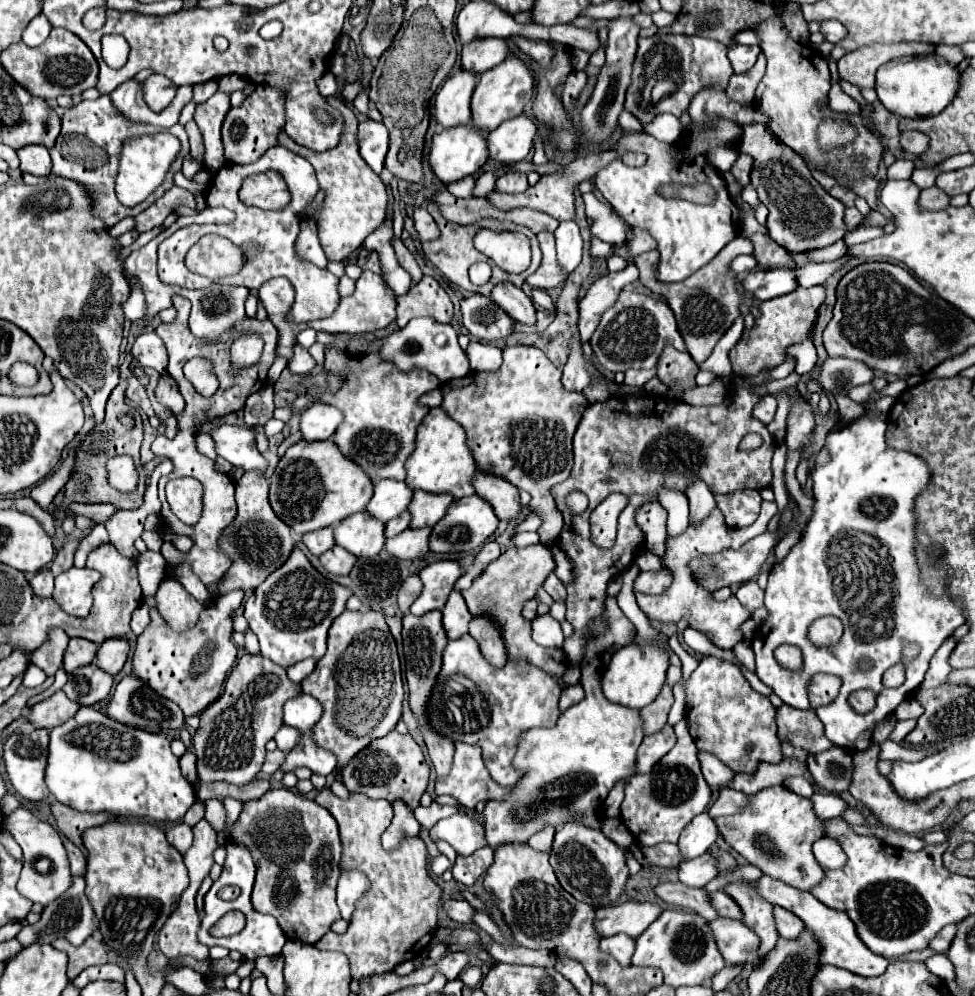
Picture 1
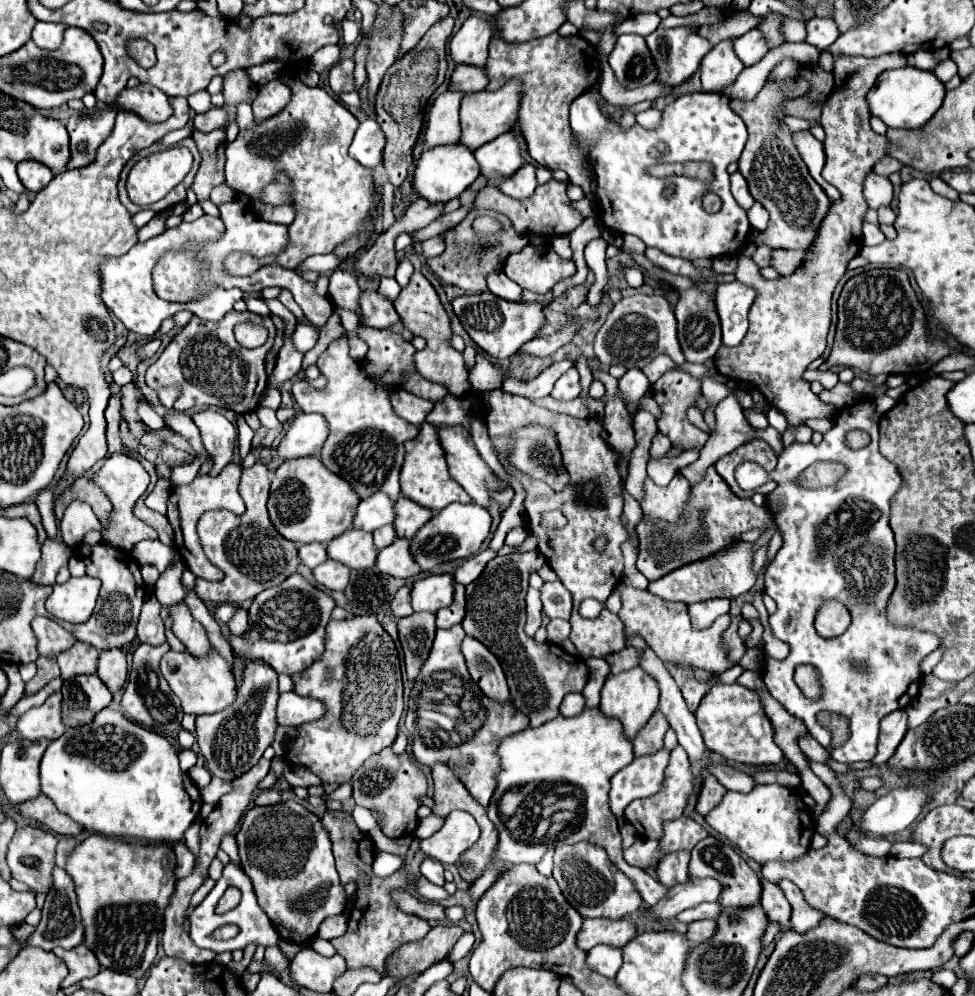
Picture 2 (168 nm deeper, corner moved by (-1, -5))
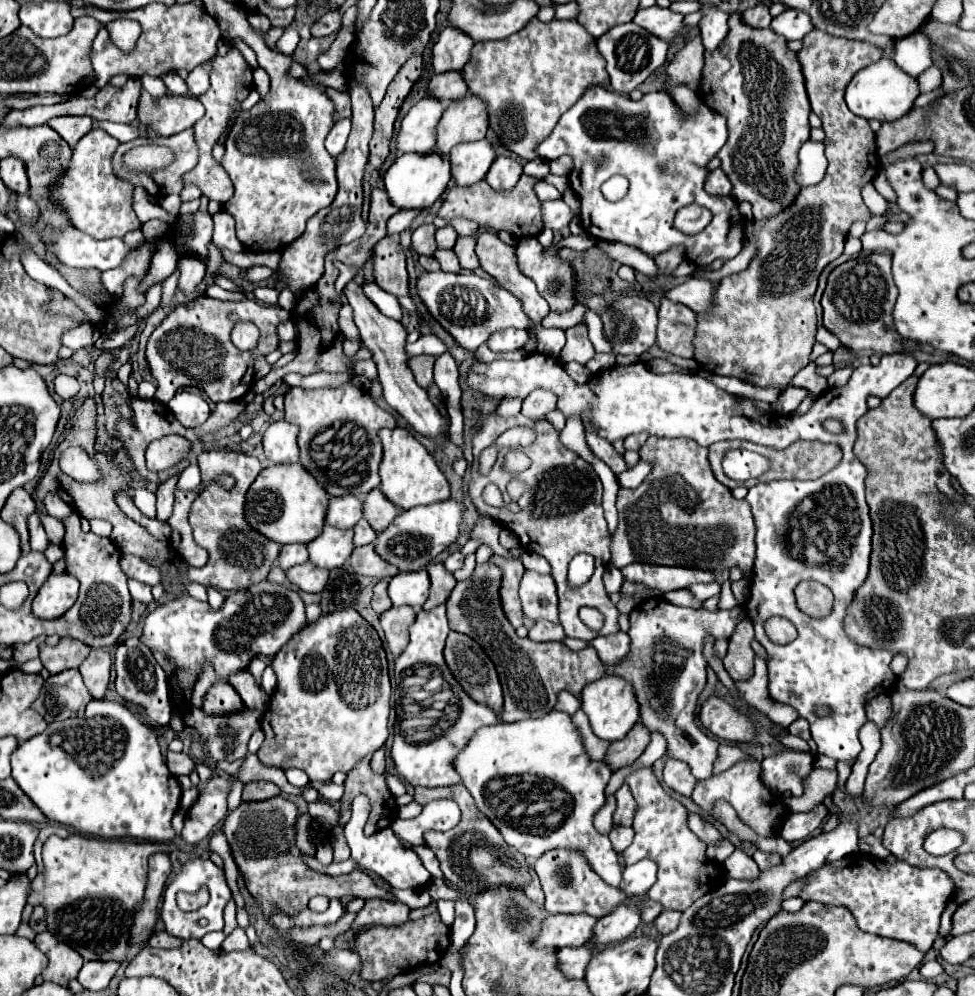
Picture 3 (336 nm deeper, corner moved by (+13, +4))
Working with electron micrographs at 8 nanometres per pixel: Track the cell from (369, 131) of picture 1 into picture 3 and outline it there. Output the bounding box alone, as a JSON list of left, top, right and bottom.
[326,119,352,157]

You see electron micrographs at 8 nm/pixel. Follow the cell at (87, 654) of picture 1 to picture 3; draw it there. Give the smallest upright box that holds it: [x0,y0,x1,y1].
[40,637,86,675]

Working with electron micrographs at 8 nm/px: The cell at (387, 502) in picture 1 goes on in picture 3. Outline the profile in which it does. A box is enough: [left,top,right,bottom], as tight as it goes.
[326,493,364,529]

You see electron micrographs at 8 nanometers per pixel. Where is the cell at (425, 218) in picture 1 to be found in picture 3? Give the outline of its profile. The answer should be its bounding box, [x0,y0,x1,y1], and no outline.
[412,225,436,255]

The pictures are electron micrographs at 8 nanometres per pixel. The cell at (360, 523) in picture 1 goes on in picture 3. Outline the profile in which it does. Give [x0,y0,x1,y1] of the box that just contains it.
[308,525,354,569]

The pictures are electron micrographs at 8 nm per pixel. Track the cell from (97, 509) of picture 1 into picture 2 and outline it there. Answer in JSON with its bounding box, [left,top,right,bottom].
[93,454,158,552]

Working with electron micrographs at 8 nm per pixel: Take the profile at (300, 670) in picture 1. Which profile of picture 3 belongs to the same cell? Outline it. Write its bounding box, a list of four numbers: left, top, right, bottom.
[260,665,276,695]

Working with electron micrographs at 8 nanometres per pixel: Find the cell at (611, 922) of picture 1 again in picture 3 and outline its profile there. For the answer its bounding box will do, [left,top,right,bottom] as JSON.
[536,913,598,947]

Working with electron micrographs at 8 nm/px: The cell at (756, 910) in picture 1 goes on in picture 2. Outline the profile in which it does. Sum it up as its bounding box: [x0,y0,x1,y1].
[690,836,760,906]

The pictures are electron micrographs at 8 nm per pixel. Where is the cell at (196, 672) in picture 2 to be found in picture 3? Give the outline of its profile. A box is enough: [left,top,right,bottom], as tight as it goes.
[202,683,242,713]

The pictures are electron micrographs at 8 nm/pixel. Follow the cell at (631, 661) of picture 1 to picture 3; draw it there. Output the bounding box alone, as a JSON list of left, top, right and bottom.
[582,675,640,741]

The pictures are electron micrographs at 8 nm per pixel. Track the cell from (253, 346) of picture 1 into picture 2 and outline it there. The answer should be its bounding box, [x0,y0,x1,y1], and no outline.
[234,324,268,348]

